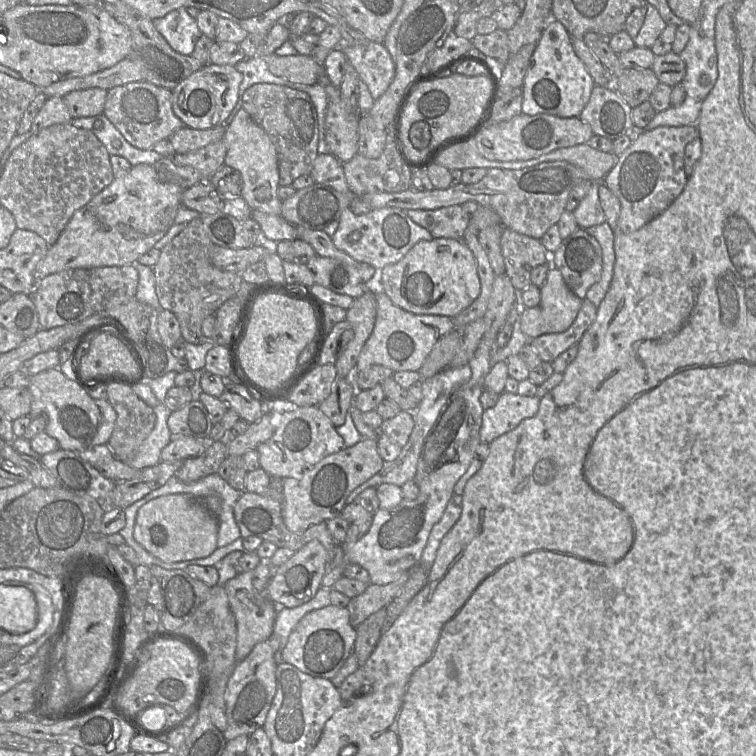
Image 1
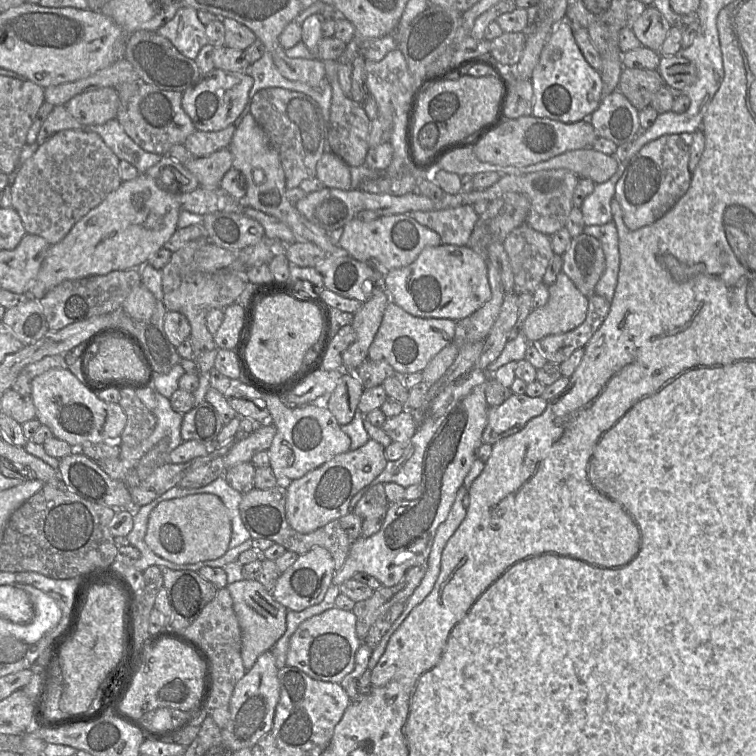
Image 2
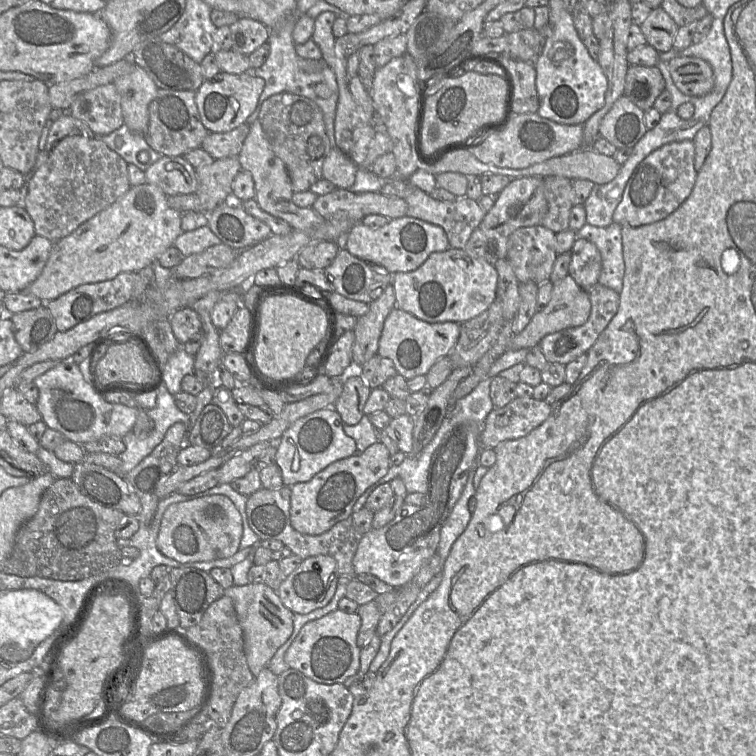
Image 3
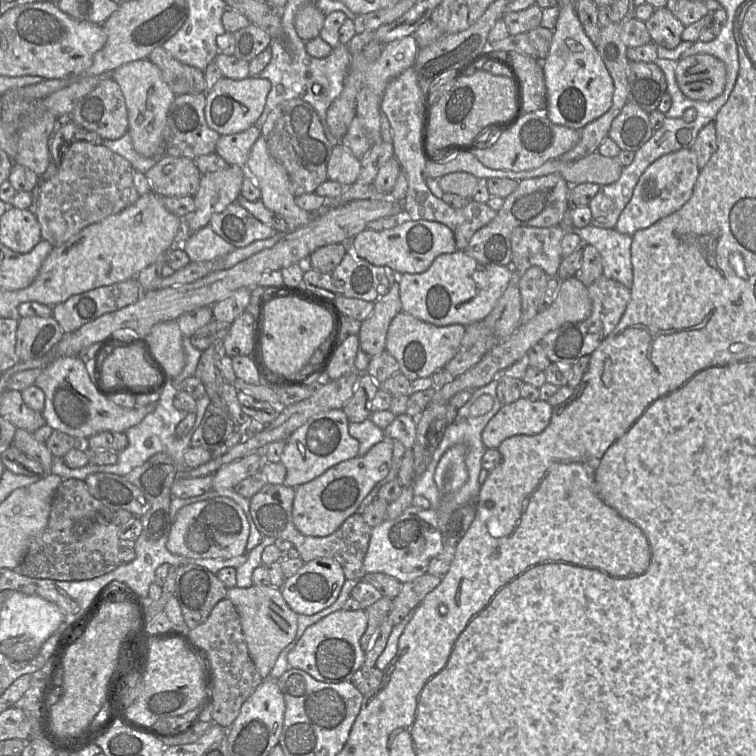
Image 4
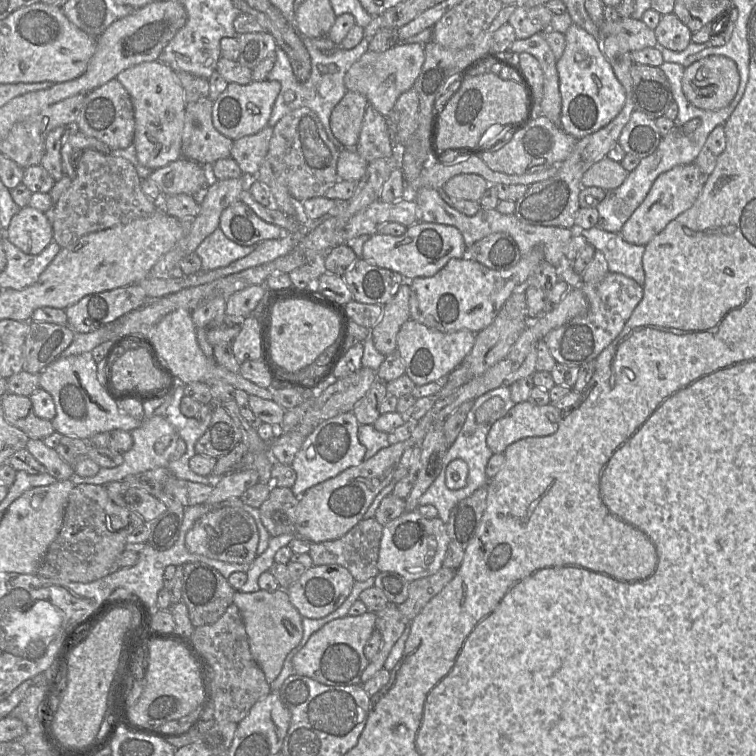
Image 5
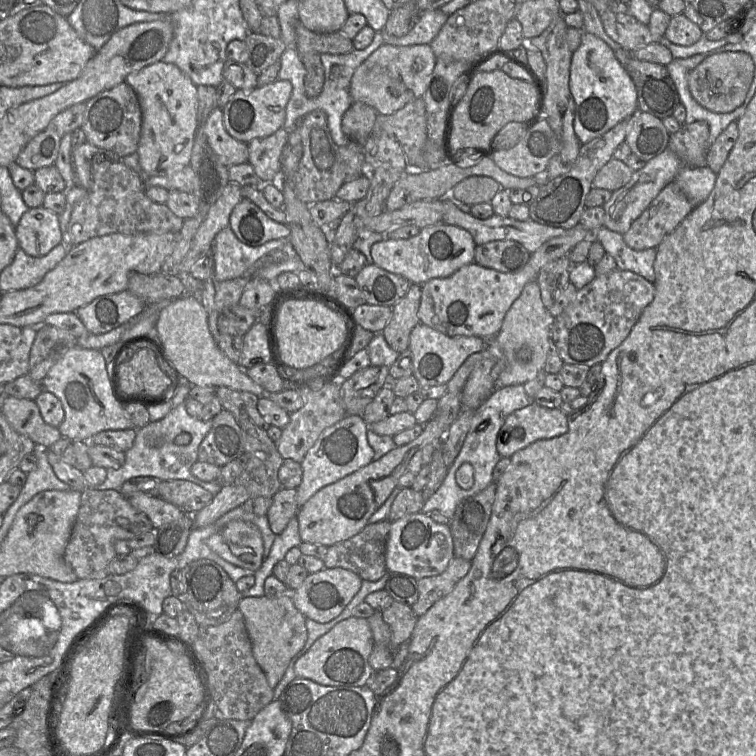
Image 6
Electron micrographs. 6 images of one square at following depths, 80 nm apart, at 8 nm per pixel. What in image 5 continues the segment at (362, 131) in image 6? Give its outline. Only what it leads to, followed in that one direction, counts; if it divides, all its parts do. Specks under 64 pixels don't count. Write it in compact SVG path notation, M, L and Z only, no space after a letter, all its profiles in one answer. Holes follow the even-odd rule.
M347 91L330 115L330 127L344 148L356 147L369 102L358 92Z

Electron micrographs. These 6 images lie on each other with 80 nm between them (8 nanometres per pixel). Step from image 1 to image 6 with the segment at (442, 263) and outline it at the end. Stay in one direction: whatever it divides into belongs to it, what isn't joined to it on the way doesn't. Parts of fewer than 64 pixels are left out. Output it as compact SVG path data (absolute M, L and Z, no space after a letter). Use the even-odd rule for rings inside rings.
M579 223L563 236L545 242L531 254L527 264L516 273L501 273L482 267L474 262L461 267L446 278L431 279L421 285L421 300L418 310L420 323L447 336L474 336L491 341L499 333L504 317L524 286L536 277L549 262L568 253L581 241L595 241L593 231Z

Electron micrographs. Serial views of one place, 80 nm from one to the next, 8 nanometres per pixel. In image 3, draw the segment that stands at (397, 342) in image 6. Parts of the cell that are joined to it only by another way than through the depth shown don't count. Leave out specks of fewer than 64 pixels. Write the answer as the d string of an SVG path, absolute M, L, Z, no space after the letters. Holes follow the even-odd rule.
M390 284L379 298L369 304L368 312L357 319L354 328L355 342L352 349L354 365L362 366L377 355L384 322L395 307L395 290Z

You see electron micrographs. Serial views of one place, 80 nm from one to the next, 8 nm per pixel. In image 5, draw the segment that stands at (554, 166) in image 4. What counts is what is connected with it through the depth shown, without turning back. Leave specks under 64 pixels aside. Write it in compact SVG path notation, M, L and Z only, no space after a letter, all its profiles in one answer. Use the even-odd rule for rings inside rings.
M605 157L584 173L581 182L583 187L599 187L608 191L618 188L628 174L620 163Z

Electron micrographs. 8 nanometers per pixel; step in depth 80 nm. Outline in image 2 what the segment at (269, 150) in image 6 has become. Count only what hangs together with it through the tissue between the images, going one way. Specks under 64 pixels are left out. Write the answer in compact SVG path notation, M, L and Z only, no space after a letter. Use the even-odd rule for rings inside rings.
M236 126L212 132L196 130L189 135L183 145L195 157L206 157L210 154L228 148L234 135Z

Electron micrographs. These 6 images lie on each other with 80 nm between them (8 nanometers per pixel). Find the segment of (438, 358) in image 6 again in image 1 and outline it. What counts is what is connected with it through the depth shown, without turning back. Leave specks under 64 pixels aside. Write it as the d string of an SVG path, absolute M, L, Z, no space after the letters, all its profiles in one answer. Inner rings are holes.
M384 292L374 295L377 301L374 328L361 350L354 373L373 365L382 365L394 372L419 371L437 341L454 329L452 318L414 314L395 305Z

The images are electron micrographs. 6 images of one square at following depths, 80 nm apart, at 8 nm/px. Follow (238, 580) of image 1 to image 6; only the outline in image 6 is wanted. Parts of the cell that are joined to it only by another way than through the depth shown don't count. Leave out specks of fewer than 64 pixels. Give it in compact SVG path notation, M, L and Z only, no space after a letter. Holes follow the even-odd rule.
M291 595L280 597L242 597L238 609L244 616L252 645L252 654L274 689L284 675L291 659L304 647L307 639L305 617L297 610Z

